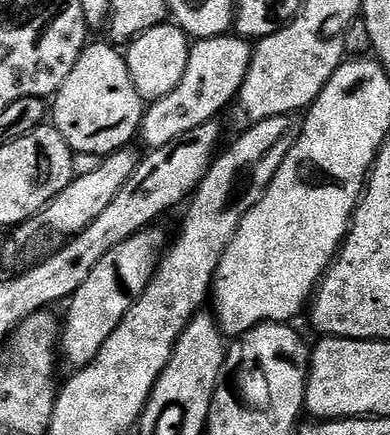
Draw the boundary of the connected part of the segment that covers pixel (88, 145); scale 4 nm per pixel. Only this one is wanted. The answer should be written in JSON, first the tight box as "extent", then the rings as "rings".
{"extent":[52,41,144,154],"rings":[[[91,41],[82,49],[68,80],[52,98],[52,125],[75,154],[114,154],[135,141],[142,124],[144,103],[132,84],[123,51],[103,42]]]}

